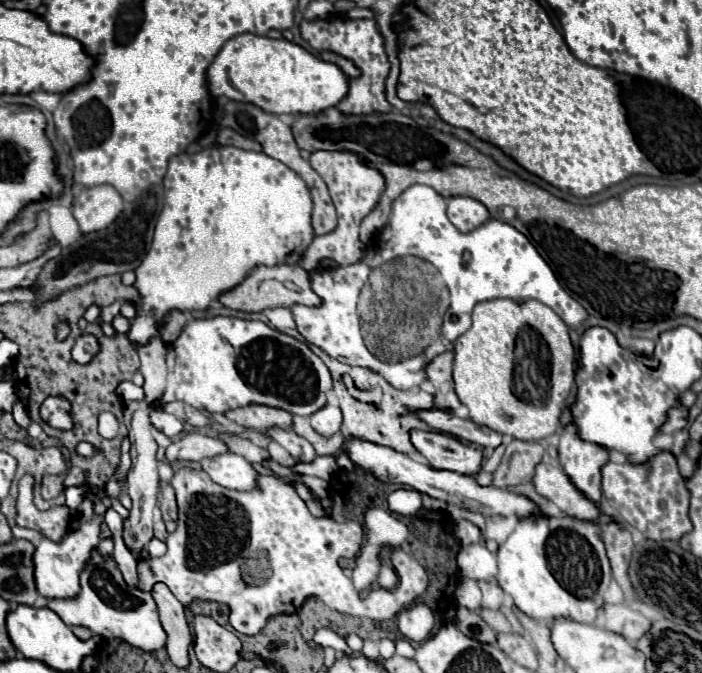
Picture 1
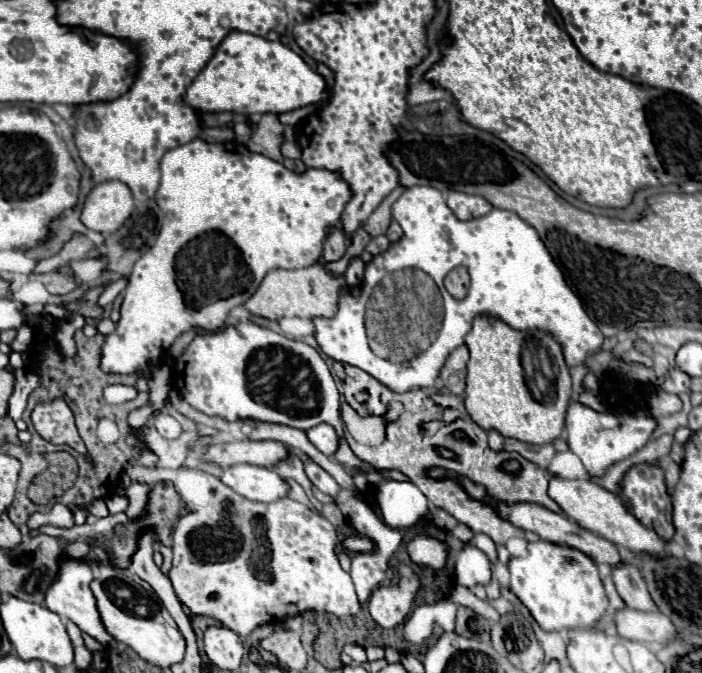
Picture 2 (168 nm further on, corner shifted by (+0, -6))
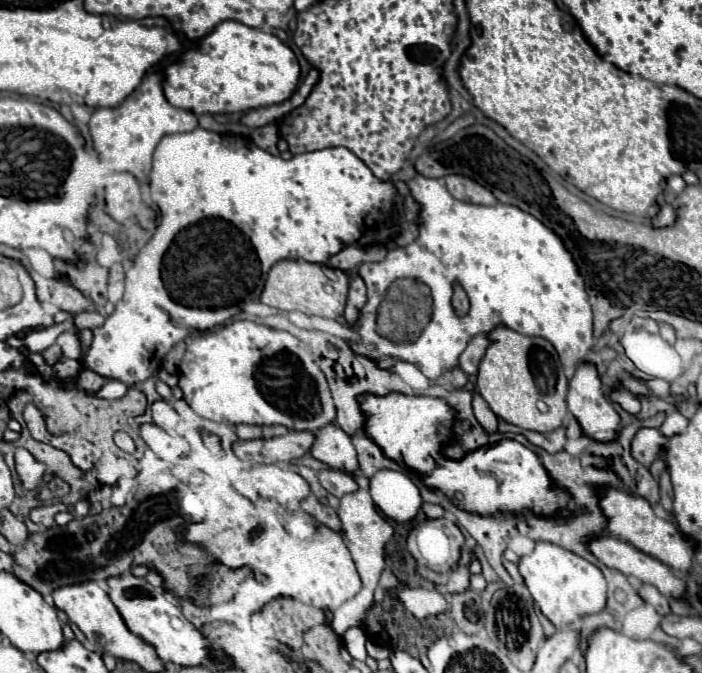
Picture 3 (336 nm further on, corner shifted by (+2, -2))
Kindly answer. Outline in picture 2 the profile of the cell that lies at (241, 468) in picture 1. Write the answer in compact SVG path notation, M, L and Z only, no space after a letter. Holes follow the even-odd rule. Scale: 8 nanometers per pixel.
M256 465L228 467L222 481L242 497L264 503L284 499L290 489L290 485L274 469Z

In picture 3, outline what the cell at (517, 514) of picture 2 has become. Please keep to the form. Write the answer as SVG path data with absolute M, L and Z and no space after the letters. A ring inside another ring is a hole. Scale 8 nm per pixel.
M600 535L588 541L588 549L594 557L598 557L606 567L618 569L624 575L636 577L642 583L654 585L666 597L682 597L684 581L676 577L670 567L660 563L658 559L638 551L630 543Z

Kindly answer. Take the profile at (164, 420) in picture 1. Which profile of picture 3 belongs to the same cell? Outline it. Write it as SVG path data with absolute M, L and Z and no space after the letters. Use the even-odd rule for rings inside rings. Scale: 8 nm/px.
M156 401L152 407L152 419L158 427L162 427L164 431L172 431L178 425L178 413L172 409L170 403L166 401Z

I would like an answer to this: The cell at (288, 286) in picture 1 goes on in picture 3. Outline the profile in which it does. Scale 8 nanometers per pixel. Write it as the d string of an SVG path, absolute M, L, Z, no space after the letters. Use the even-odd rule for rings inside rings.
M278 261L266 279L260 301L278 311L302 311L306 315L318 315L328 319L342 317L348 293L348 273L342 269L330 269L328 265L314 265L306 261Z

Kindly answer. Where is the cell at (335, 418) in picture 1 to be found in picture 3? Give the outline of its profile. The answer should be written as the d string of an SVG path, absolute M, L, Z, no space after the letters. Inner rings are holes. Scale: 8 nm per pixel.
M326 425L324 429L314 433L314 447L310 451L312 457L324 461L332 469L356 473L358 471L358 459L356 449L350 441L350 437L336 425Z

